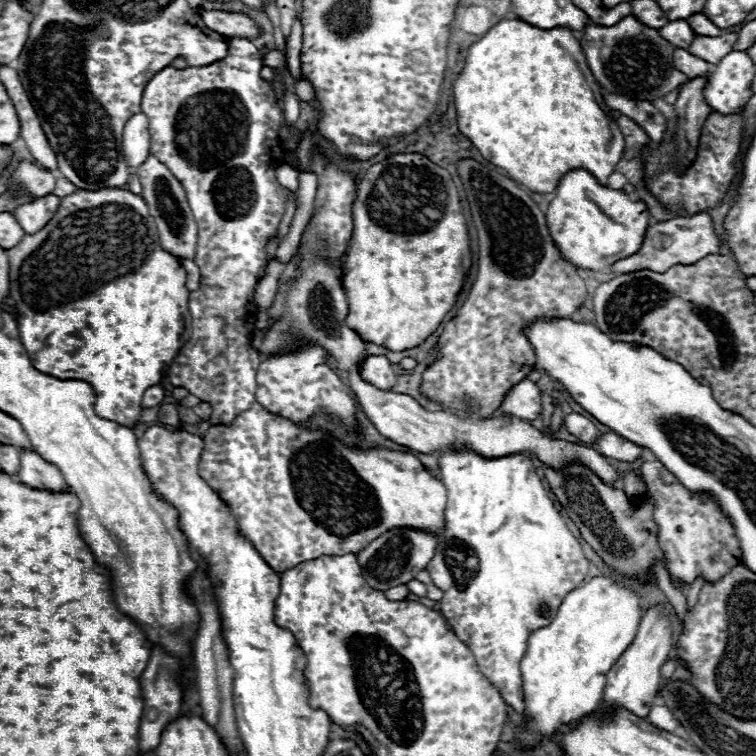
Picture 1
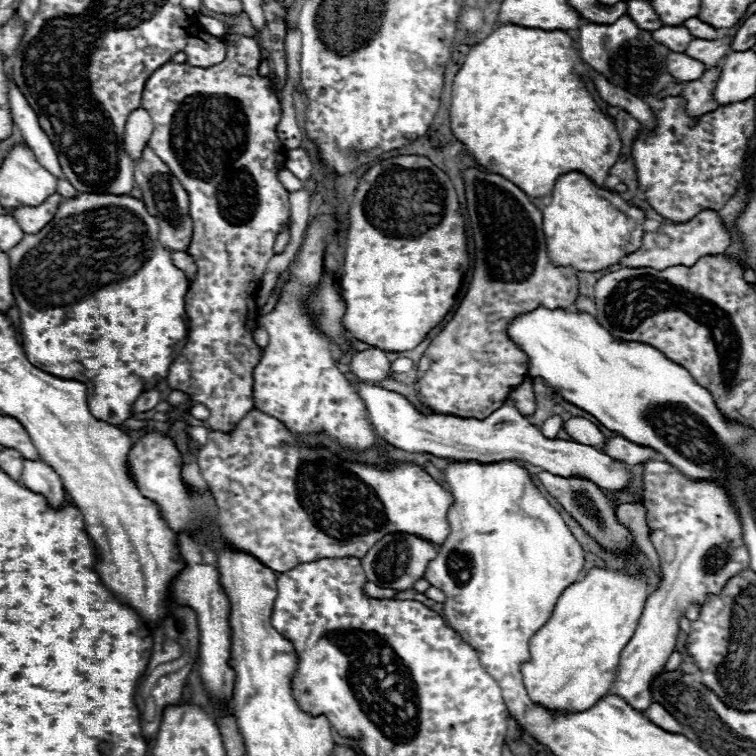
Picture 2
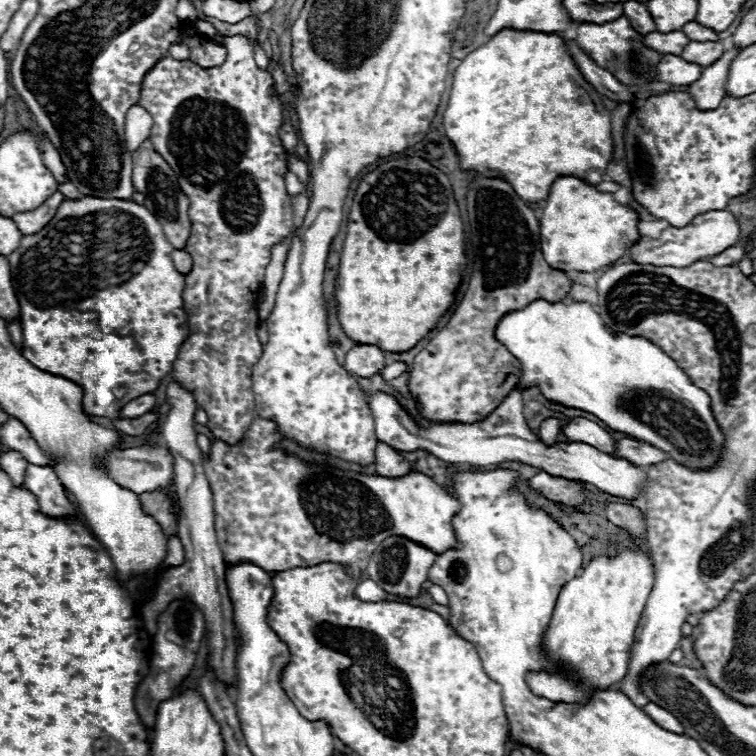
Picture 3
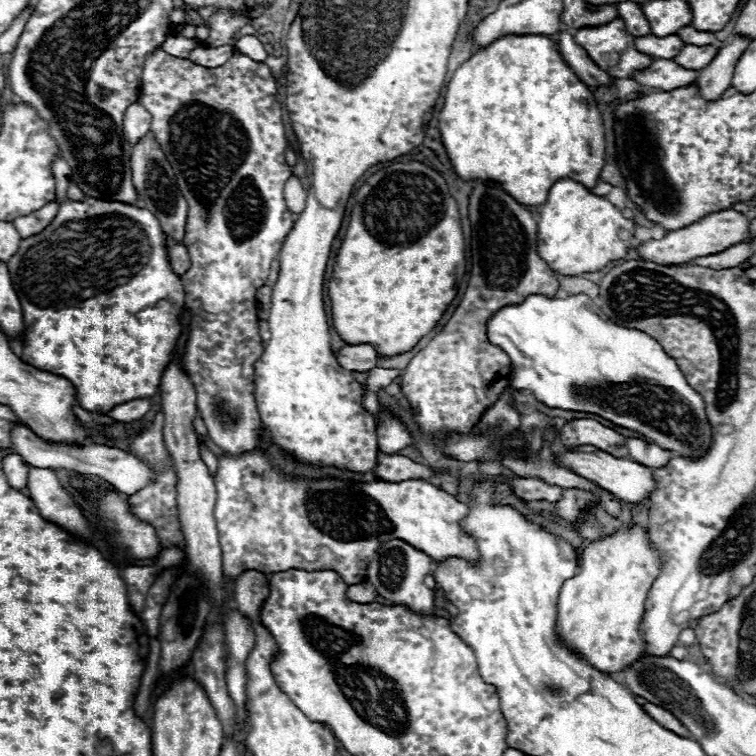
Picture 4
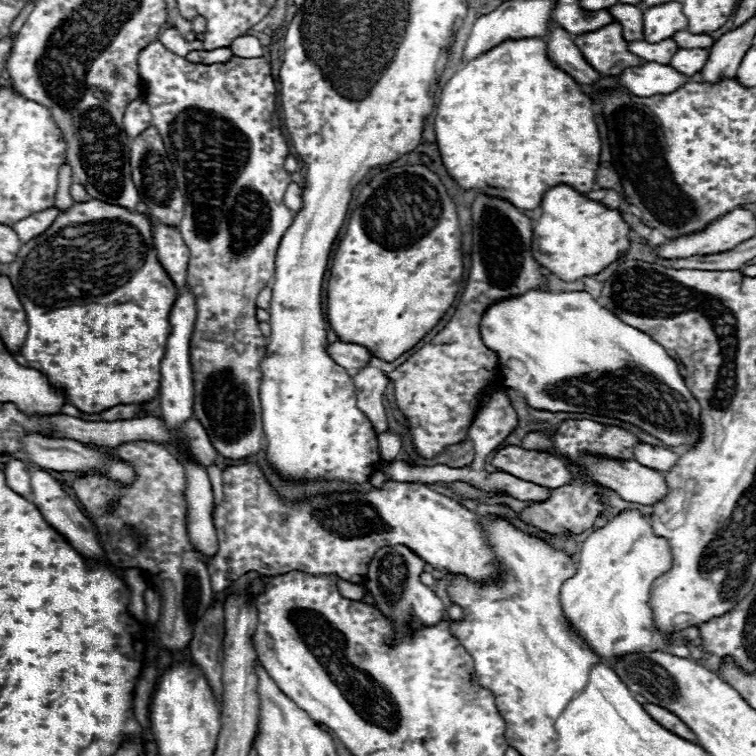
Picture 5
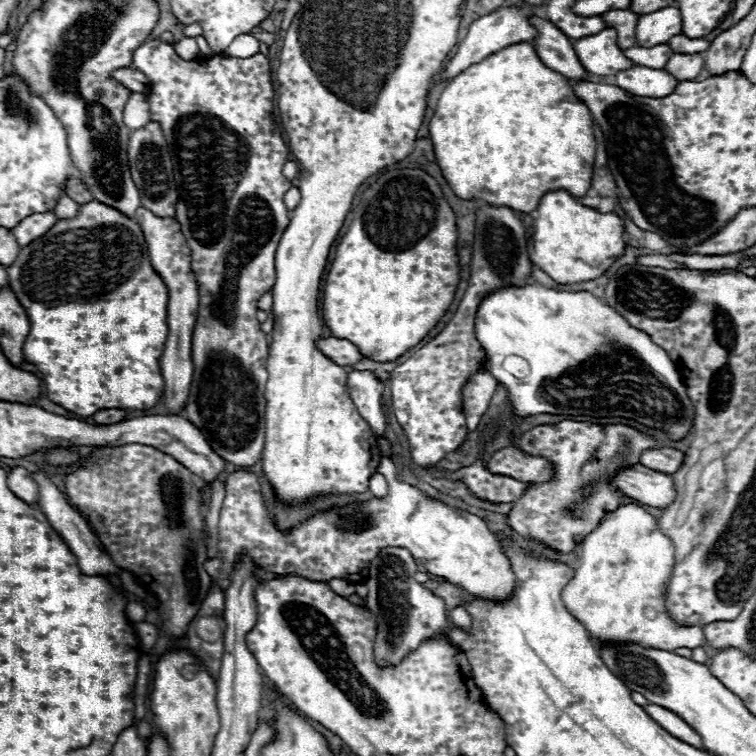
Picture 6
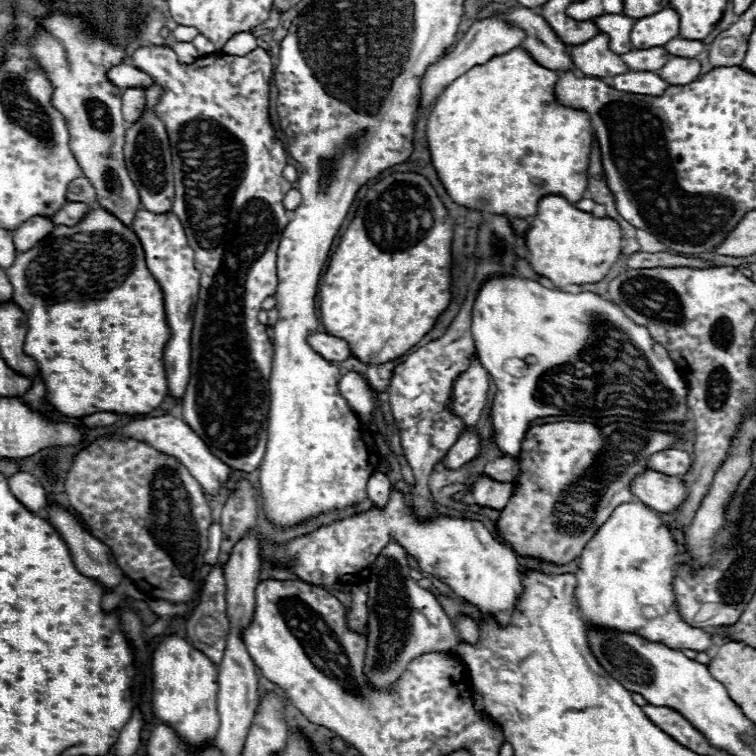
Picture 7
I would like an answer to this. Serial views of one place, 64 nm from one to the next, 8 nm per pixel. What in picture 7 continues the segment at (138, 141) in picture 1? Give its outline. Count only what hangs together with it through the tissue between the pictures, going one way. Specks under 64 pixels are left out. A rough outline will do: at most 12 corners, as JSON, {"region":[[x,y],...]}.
{"region":[[140,86],[122,90],[122,114],[138,120],[144,108]]}

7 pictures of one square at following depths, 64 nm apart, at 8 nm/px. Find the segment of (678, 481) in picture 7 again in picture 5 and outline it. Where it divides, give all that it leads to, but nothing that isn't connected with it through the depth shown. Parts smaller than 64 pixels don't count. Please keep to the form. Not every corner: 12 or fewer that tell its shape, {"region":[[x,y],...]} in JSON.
{"region":[[588,460],[590,476],[628,502],[652,506],[664,476],[636,460]]}

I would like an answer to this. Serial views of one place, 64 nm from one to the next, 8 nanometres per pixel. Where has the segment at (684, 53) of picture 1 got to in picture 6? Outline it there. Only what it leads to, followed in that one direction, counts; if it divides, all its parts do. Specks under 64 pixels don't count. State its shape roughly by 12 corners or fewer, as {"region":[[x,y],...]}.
{"region":[[632,66],[614,84],[636,96],[662,98],[676,88],[666,70]]}

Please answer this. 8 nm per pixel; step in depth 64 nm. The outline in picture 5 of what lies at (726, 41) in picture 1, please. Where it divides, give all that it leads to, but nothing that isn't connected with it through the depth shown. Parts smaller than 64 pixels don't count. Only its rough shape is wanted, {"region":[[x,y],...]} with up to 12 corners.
{"region":[[678,50],[670,66],[694,76],[704,68],[708,50]]}

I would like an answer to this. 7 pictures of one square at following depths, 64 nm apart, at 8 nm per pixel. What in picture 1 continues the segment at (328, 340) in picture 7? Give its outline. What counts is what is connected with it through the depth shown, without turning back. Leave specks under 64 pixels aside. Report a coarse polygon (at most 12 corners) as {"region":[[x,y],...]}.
{"region":[[368,354],[358,370],[366,382],[390,390],[398,378],[386,356]]}

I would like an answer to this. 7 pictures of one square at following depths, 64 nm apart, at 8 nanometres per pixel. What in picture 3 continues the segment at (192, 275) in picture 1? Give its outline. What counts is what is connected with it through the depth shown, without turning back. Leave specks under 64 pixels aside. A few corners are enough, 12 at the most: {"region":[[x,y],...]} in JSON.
{"region":[[172,250],[172,262],[180,274],[192,270],[186,250]]}

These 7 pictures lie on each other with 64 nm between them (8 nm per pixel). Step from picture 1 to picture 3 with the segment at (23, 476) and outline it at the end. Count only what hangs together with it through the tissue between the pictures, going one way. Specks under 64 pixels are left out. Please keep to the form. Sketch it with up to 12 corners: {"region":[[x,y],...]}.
{"region":[[28,464],[24,488],[42,514],[78,516],[50,466]]}

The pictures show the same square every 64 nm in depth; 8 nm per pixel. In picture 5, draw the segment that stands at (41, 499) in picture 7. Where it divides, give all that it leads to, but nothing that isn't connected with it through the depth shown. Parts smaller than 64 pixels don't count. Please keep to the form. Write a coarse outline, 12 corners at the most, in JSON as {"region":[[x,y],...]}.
{"region":[[12,460],[6,468],[6,484],[20,496],[32,494],[30,468]]}

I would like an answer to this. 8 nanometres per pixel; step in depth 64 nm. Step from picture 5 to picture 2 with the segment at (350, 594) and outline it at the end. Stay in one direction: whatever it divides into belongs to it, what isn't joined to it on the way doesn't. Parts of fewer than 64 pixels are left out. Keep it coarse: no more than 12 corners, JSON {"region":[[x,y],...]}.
{"region":[[364,584],[364,594],[370,598],[394,598],[394,590]]}

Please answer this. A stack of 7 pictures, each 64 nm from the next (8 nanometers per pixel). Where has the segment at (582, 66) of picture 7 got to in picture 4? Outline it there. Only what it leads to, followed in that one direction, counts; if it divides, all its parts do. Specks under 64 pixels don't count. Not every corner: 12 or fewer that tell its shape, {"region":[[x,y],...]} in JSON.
{"region":[[622,18],[574,34],[578,46],[614,78],[652,64],[636,50]]}

